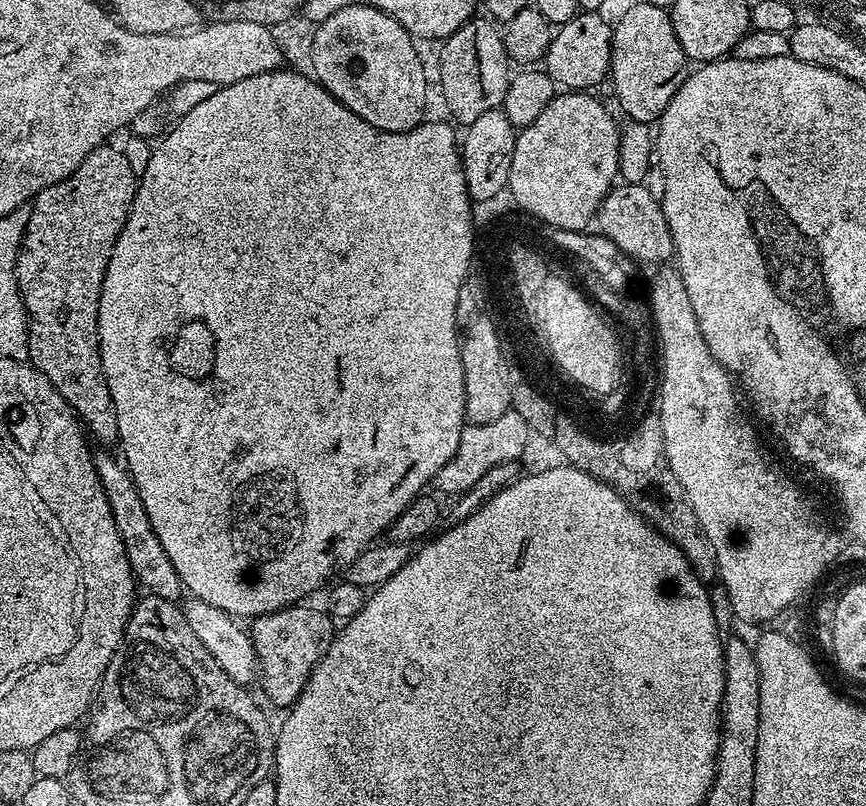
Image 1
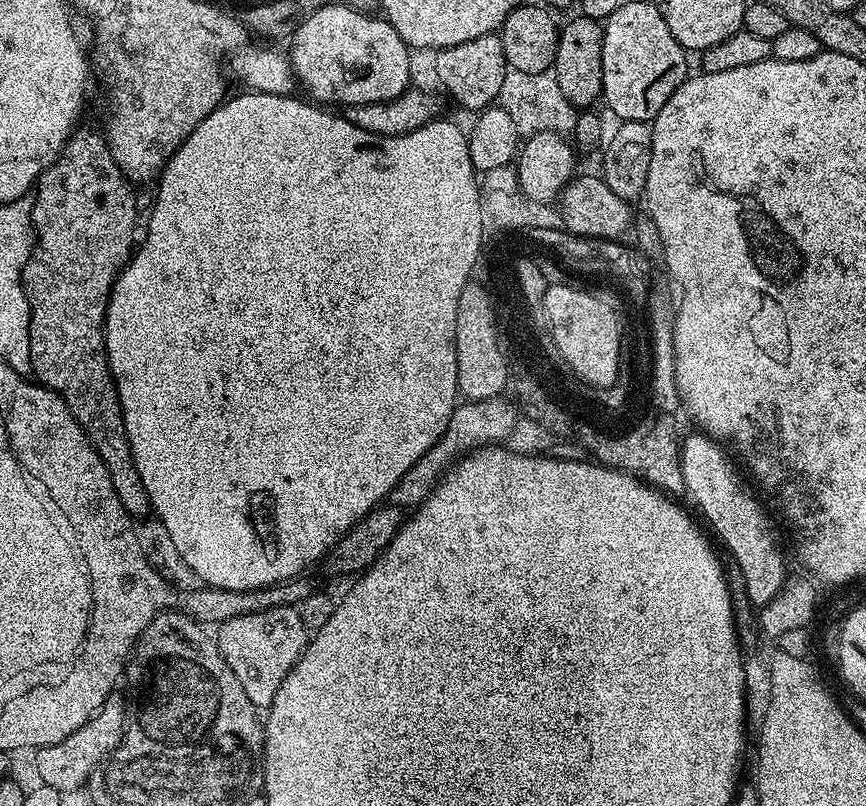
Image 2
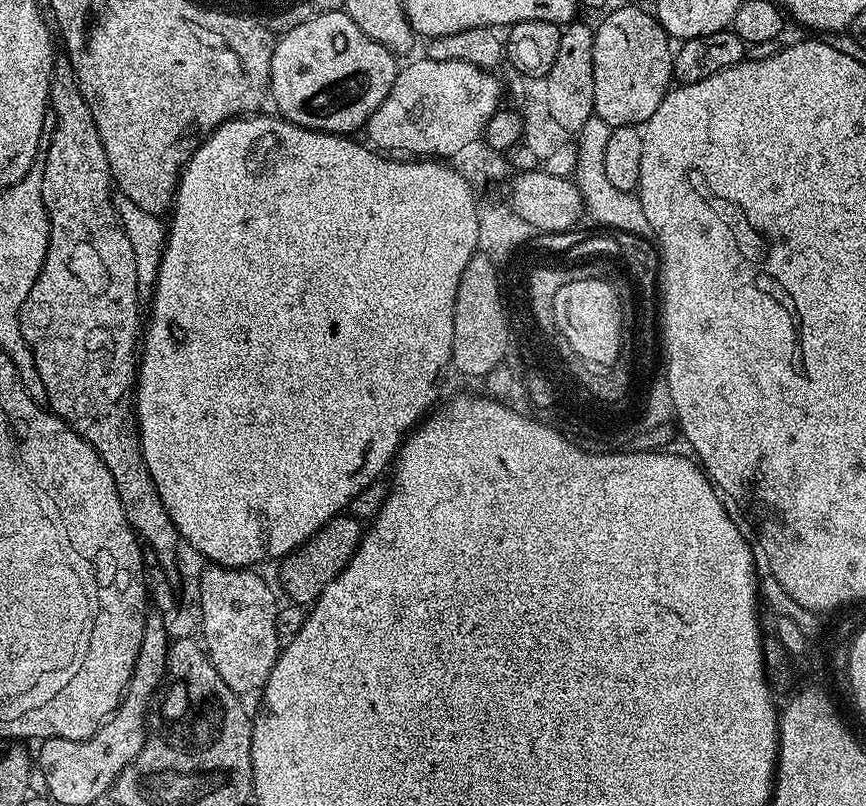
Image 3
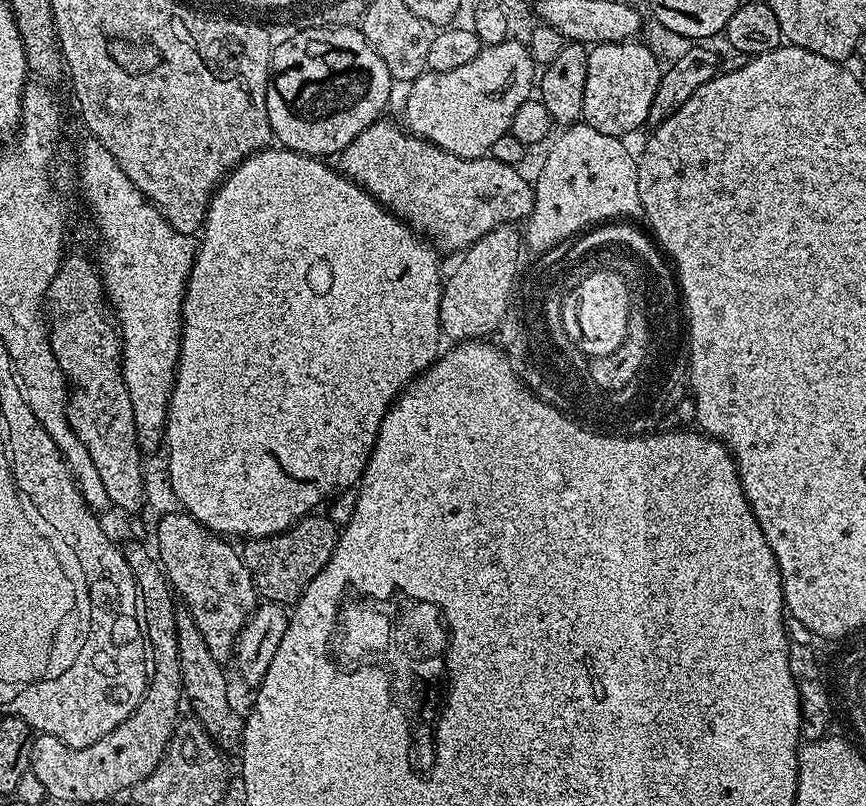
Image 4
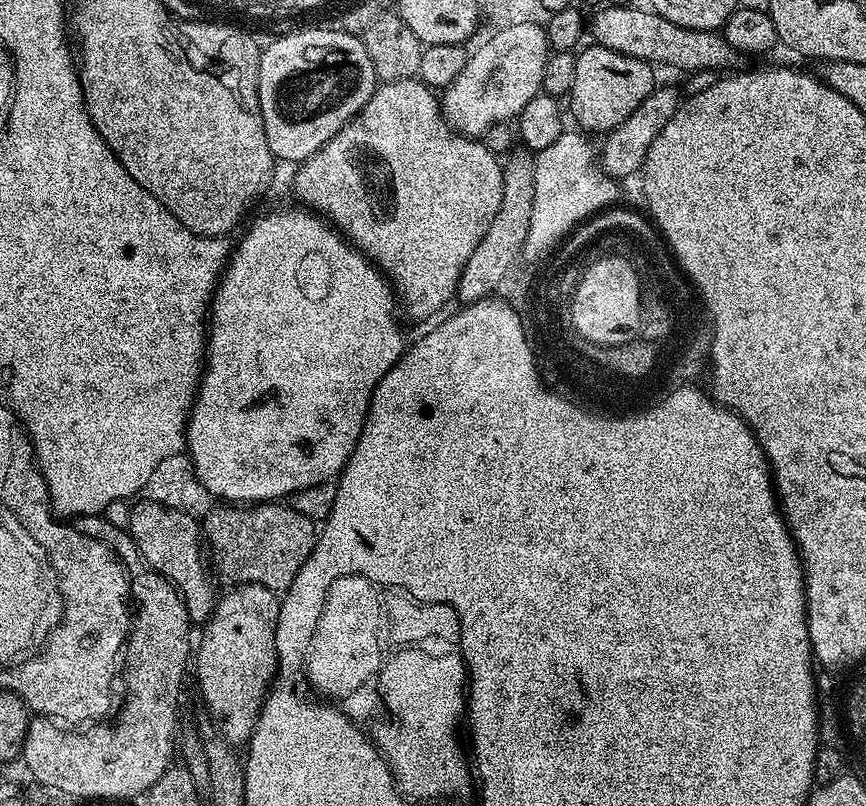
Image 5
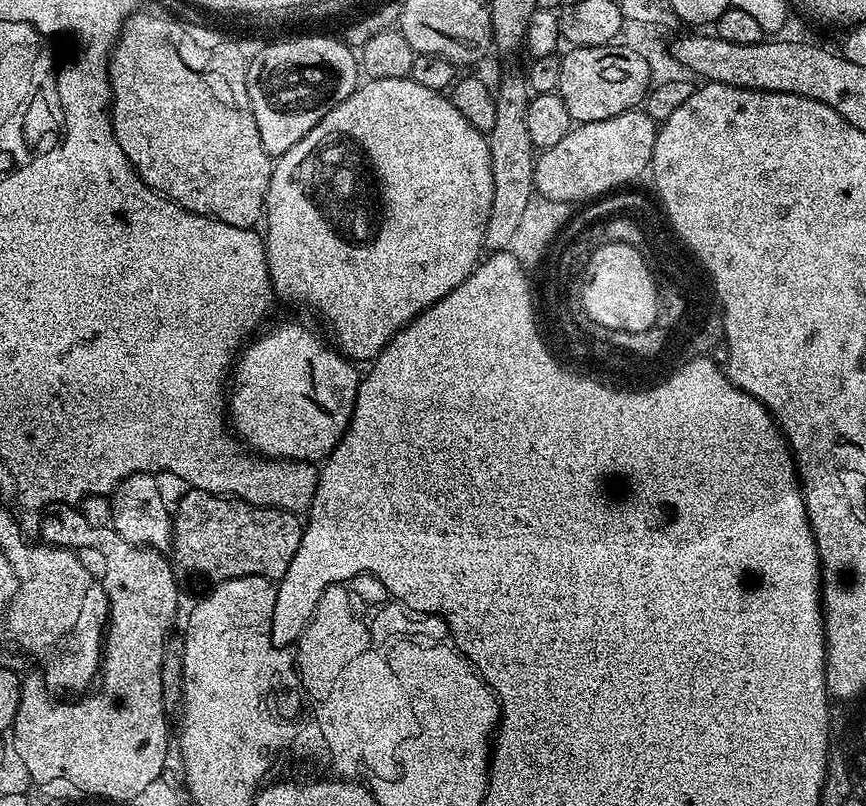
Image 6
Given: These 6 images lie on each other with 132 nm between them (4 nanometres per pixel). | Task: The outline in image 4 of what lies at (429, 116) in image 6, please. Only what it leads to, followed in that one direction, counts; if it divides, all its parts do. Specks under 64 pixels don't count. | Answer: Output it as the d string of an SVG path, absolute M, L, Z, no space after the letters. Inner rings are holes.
M381 118L362 130L362 134L344 148L342 171L437 249L459 253L490 230L503 224L515 225L516 220L527 221L531 216L536 197L533 185L524 181L513 165L493 160L491 155L479 156L477 160L458 158L396 124L391 124L388 118Z

